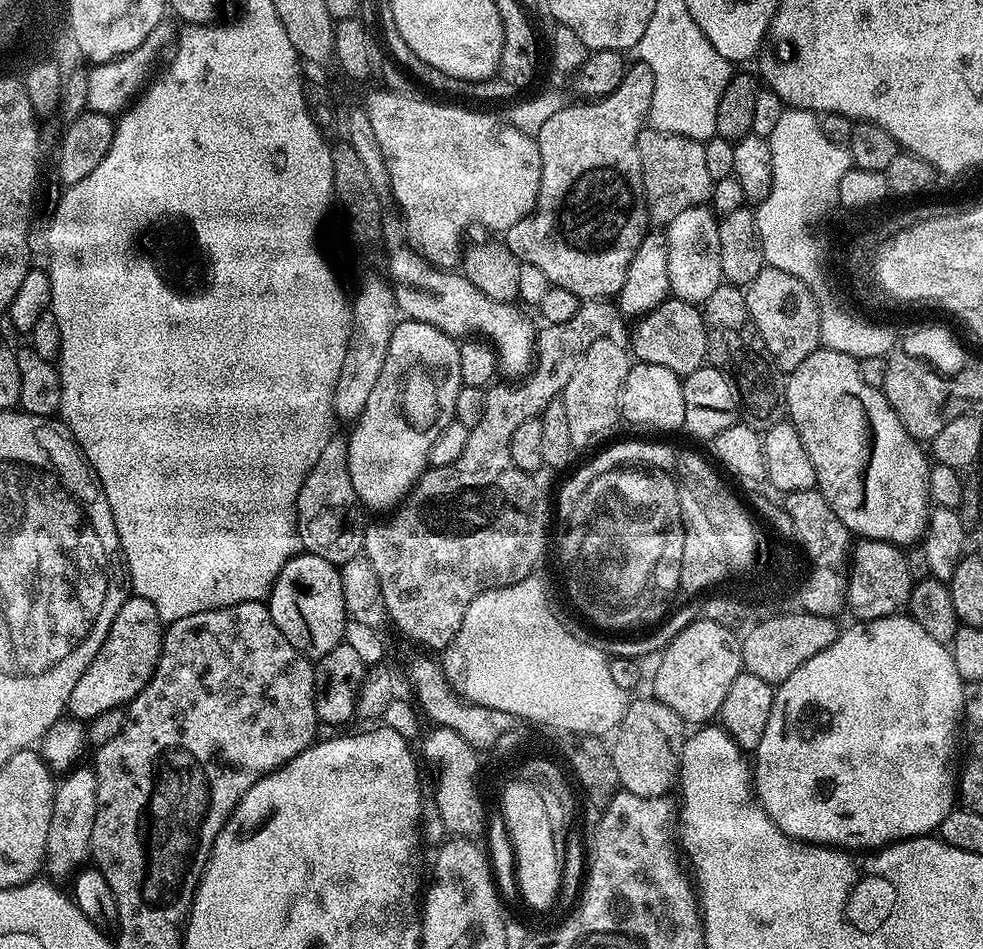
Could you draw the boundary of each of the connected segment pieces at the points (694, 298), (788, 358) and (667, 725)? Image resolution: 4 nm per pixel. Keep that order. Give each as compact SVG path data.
M708 206L682 210L678 218L666 225L667 280L669 291L675 299L702 304L722 283L719 225L717 213Z
M765 266L758 278L746 286L744 297L750 318L781 373L792 373L821 347L819 306L811 290L794 274Z
M633 699L629 703L614 729L616 741L610 744L620 788L630 794L638 794L638 798L666 796L673 791L680 774L680 755L686 739L685 720L660 700L647 699Z

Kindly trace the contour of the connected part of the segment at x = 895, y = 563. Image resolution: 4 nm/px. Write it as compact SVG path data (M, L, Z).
M862 540L853 549L848 580L848 608L859 621L899 615L908 605L913 578L905 551L882 540Z

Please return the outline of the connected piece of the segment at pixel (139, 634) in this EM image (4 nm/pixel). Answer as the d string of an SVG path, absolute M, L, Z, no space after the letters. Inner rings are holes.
M132 594L124 601L124 605L118 610L114 622L108 631L108 637L102 642L98 654L77 675L76 684L68 689L67 711L75 719L87 722L111 708L127 706L132 699L145 688L156 669L156 663L162 650L165 625L158 618L158 610L146 598Z

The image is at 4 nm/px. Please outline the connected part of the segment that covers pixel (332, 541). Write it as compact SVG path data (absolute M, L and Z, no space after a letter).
M334 432L321 457L311 468L306 482L299 490L296 503L296 527L301 547L316 557L325 558L331 564L341 566L361 555L364 545L364 524L360 522L360 503L354 494L349 476L349 446L347 433Z

